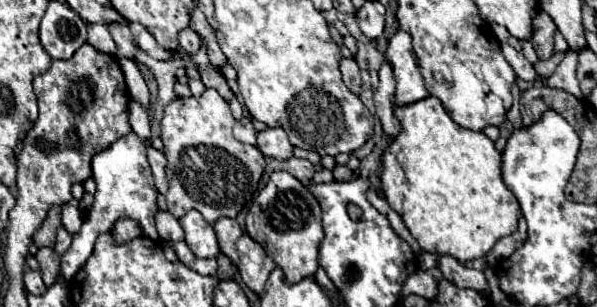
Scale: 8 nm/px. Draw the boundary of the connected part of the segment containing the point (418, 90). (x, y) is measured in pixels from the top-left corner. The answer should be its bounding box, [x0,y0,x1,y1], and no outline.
[385,30,429,106]

